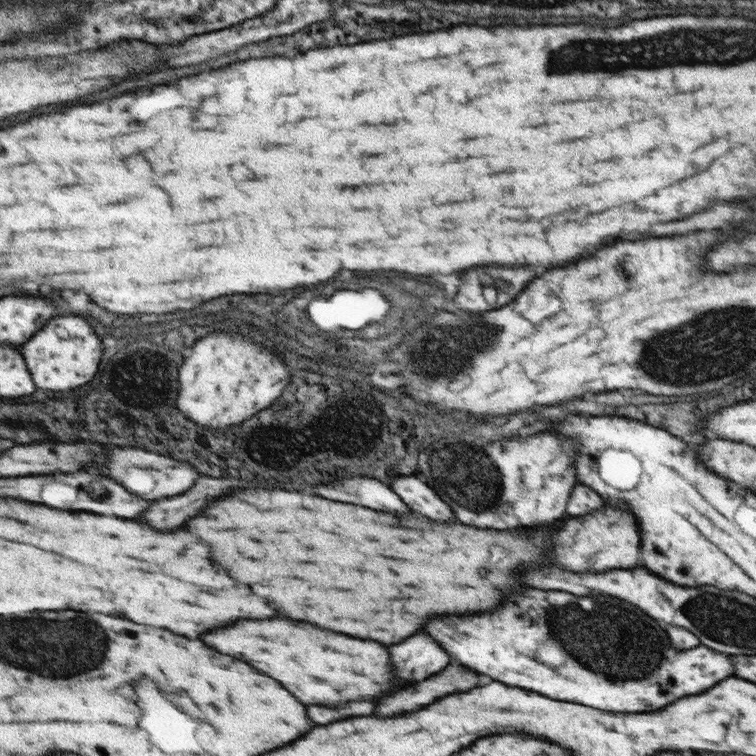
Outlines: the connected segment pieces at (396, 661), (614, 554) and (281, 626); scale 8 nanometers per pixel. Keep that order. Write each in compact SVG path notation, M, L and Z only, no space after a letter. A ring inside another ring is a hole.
M413 634L393 646L393 666L405 680L423 680L449 664L449 654L427 634Z
M601 506L593 514L571 518L563 524L565 530L553 536L553 546L557 546L555 562L571 572L603 572L609 568L631 568L637 560L637 550L641 544L637 518L617 506Z
M273 618L273 622L241 622L241 626L217 630L217 634L209 634L209 638L203 640L223 654L231 654L259 672L279 680L291 694L305 702L305 706L313 704L339 708L343 702L371 700L373 696L381 696L395 686L407 686L391 672L385 646L371 640L321 630L307 622L283 618ZM325 648L327 666L337 664L337 668L325 668Z

